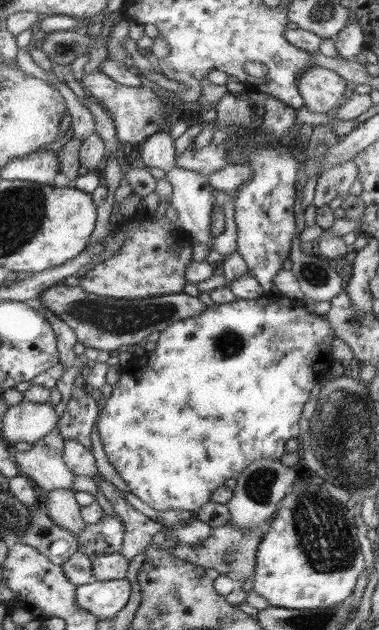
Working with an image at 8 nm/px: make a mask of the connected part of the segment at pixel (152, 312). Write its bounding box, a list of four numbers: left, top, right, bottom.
[39,284,204,351]

